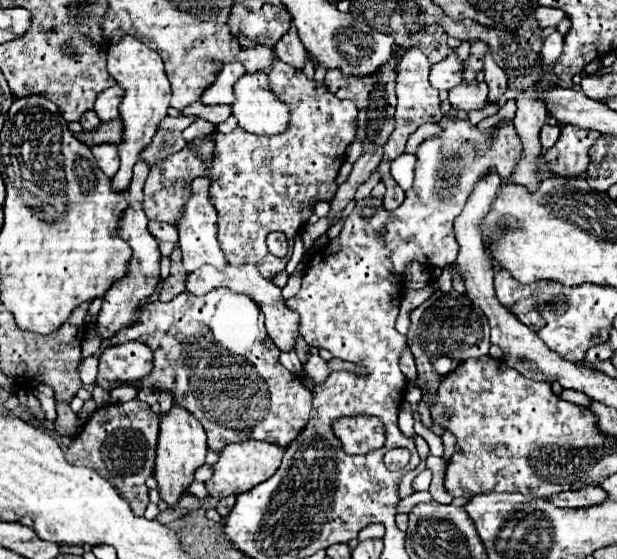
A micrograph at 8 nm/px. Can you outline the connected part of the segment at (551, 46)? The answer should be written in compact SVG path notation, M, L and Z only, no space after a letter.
M556 31L546 37L546 41L544 41L544 45L542 45L542 53L540 53L544 61L550 61L552 65L558 61L558 57L560 57L560 53L562 53L562 43L564 43L562 39L564 39L564 37L562 37L560 33L556 33Z

